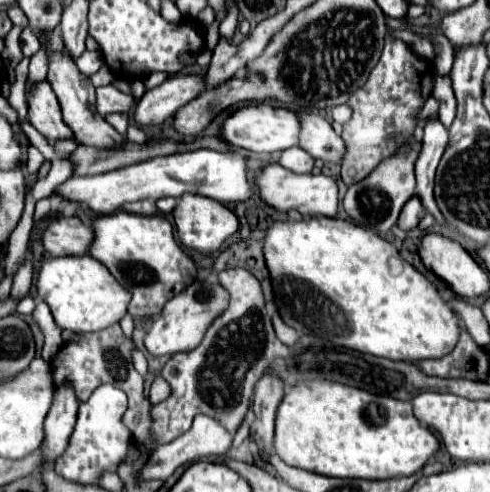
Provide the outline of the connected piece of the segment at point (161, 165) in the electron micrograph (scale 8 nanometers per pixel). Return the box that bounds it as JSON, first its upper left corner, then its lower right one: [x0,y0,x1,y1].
[53,150,253,214]

